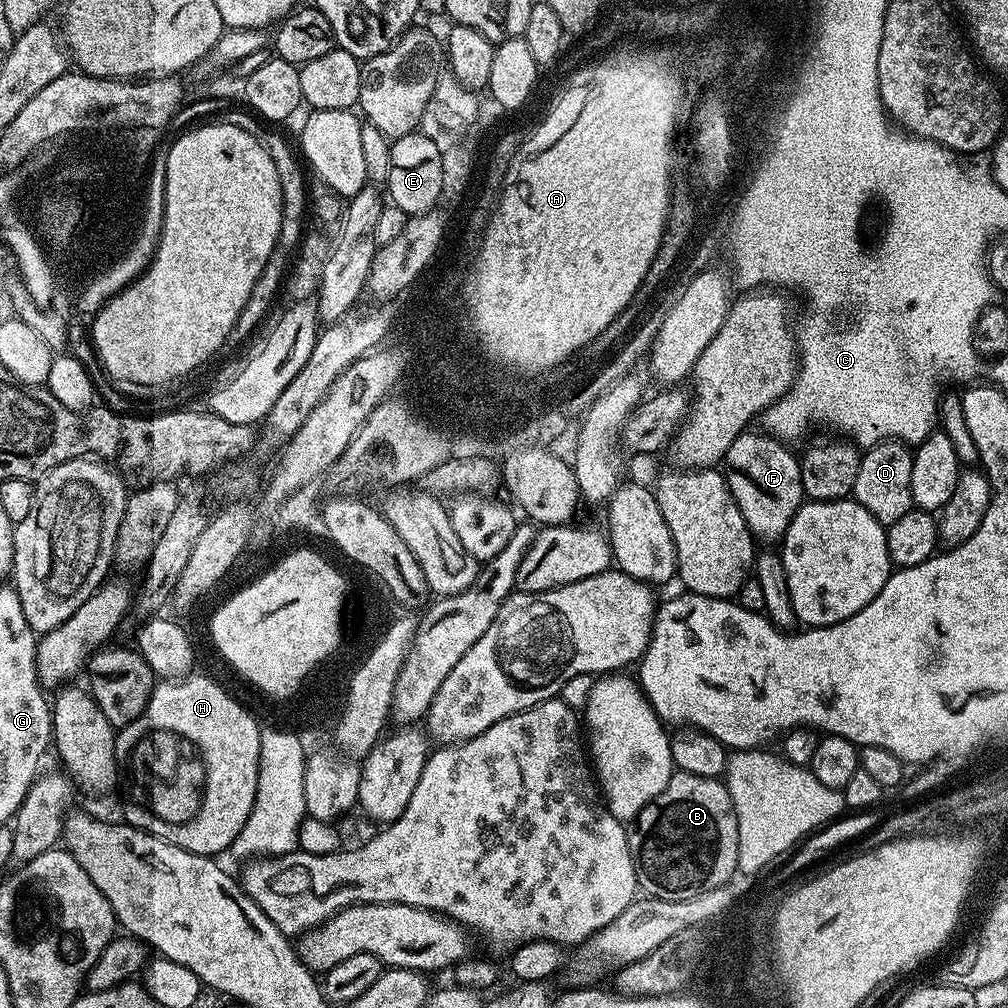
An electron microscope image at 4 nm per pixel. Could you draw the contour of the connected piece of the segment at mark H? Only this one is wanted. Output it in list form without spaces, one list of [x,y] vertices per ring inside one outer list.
[[[189,674],[183,678],[164,678],[157,683],[150,694],[150,702],[146,702],[146,710],[142,710],[142,714],[134,722],[130,722],[125,728],[119,729],[116,737],[116,754],[124,754],[146,730],[150,728],[174,728],[180,730],[184,734],[188,734],[190,738],[194,738],[206,754],[206,758],[212,762],[218,762],[218,774],[224,774],[224,790],[220,784],[218,790],[218,816],[204,816],[198,818],[194,822],[198,824],[188,824],[188,828],[172,828],[166,834],[166,842],[170,842],[174,846],[178,846],[178,842],[190,842],[184,844],[182,850],[190,850],[199,856],[215,857],[216,852],[228,852],[238,834],[246,825],[246,820],[251,814],[251,808],[255,804],[256,787],[259,780],[259,762],[260,762],[260,731],[261,725],[256,725],[256,720],[219,684],[219,679],[211,680],[208,676],[196,676],[197,674]]]

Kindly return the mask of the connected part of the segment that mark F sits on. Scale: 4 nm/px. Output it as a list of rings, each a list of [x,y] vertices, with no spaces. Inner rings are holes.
[[[745,430],[741,436],[734,438],[722,464],[726,469],[728,488],[738,510],[742,510],[742,518],[753,537],[779,541],[806,500],[802,490],[800,462],[797,453],[792,453],[787,443],[763,431],[752,431]]]

